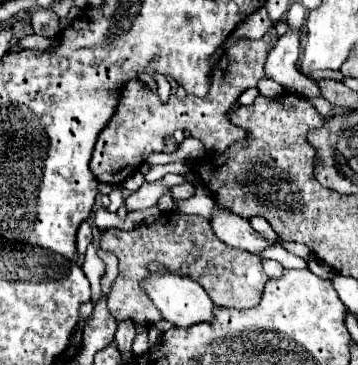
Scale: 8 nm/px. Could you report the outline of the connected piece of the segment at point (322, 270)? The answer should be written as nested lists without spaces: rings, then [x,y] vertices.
[[[310,260],[310,262],[308,262],[308,270],[314,272],[316,276],[320,276],[320,278],[328,278],[328,280],[334,276],[334,270],[330,270],[330,268],[328,268],[326,264],[322,264],[320,260]]]

